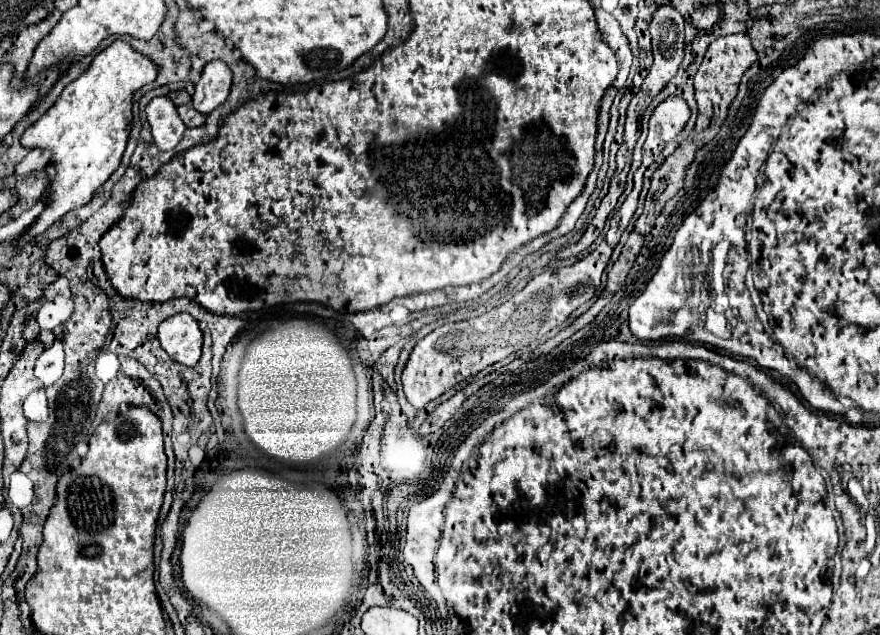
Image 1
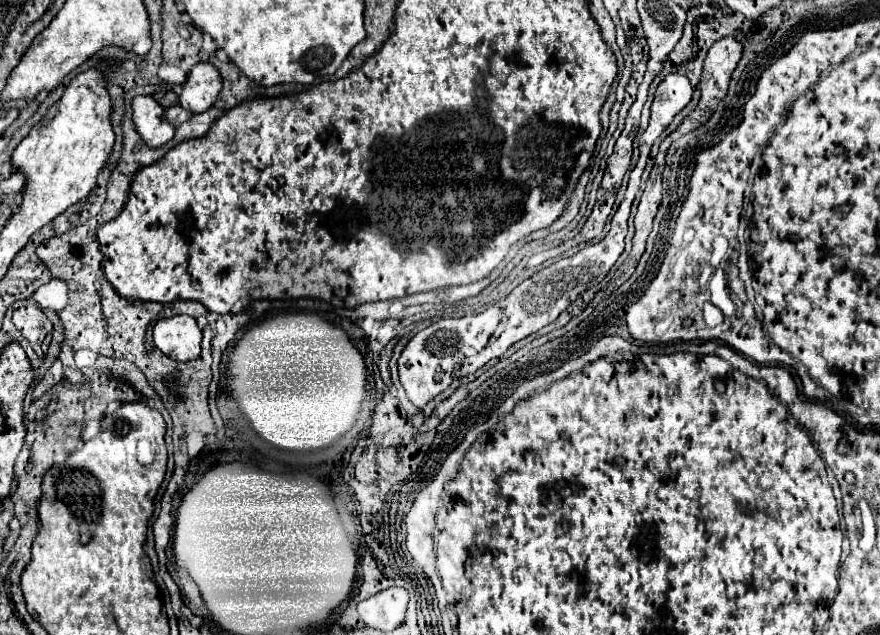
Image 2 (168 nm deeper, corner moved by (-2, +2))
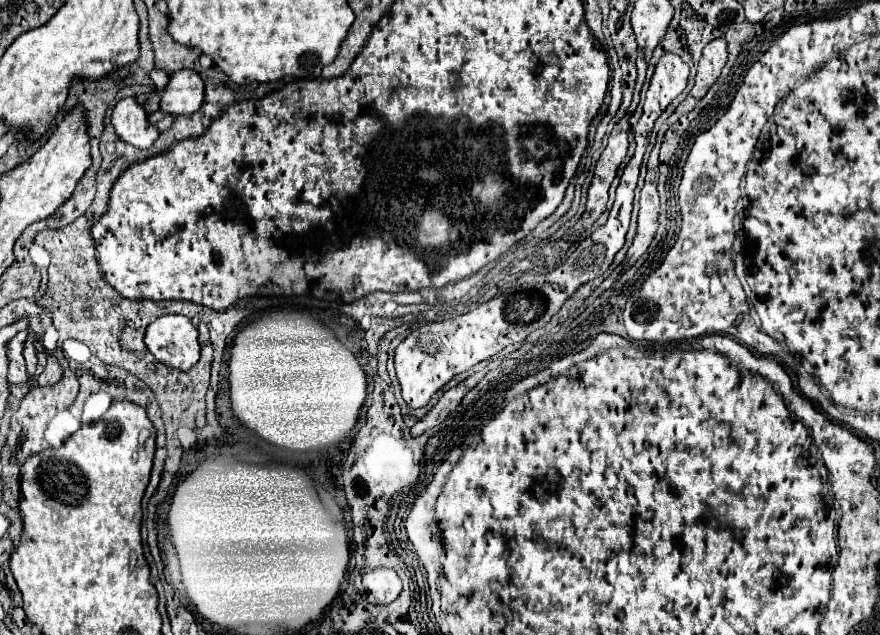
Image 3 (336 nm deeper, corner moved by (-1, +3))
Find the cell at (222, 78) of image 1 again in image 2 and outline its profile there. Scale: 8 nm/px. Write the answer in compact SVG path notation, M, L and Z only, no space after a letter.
M213 63L195 65L183 85L179 103L191 113L201 113L213 105L223 89L223 77Z

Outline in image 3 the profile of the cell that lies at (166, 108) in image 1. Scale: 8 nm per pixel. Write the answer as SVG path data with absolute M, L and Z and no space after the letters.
M136 98L120 100L112 110L110 122L116 136L136 148L150 148L158 138L158 128L146 120L146 112Z

